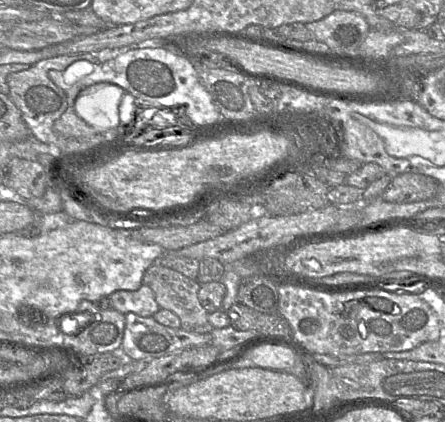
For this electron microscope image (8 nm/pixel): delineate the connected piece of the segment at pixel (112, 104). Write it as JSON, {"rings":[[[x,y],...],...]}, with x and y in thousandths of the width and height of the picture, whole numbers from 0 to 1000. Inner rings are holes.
{"rings":[[[209,199],[171,232],[169,268],[222,313],[263,303],[270,294],[267,249],[276,225],[279,213],[258,199]]]}

